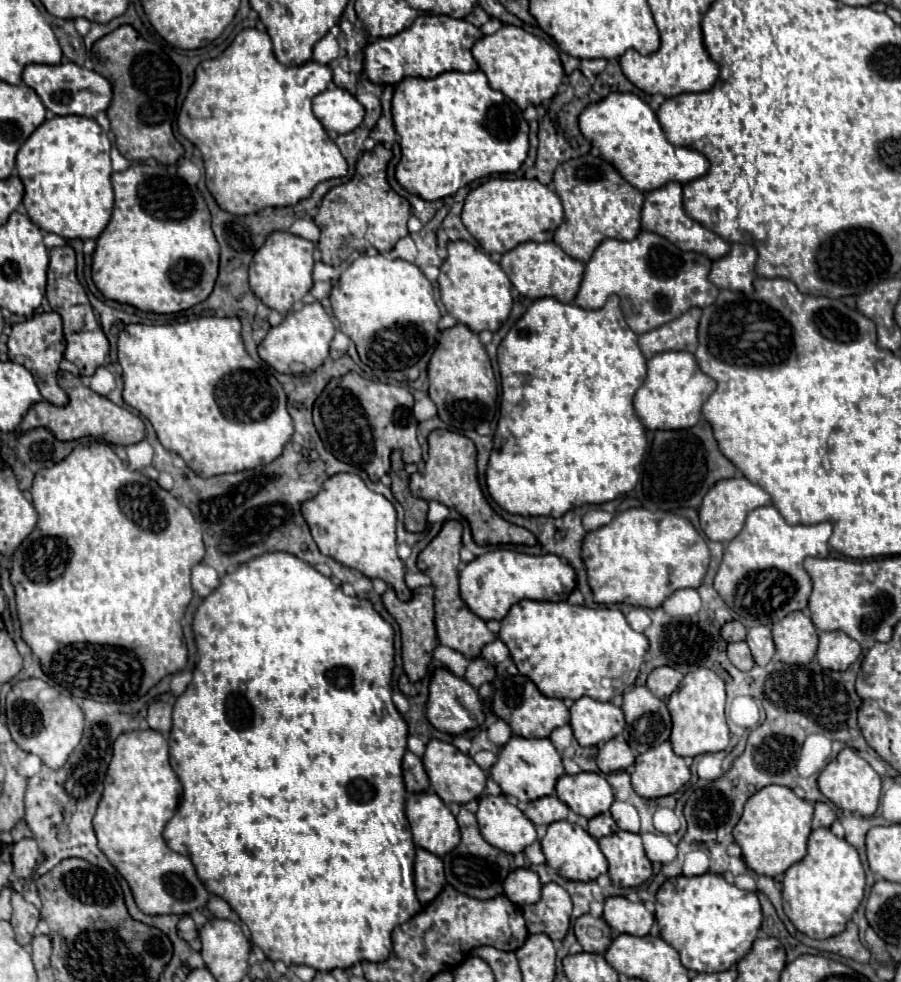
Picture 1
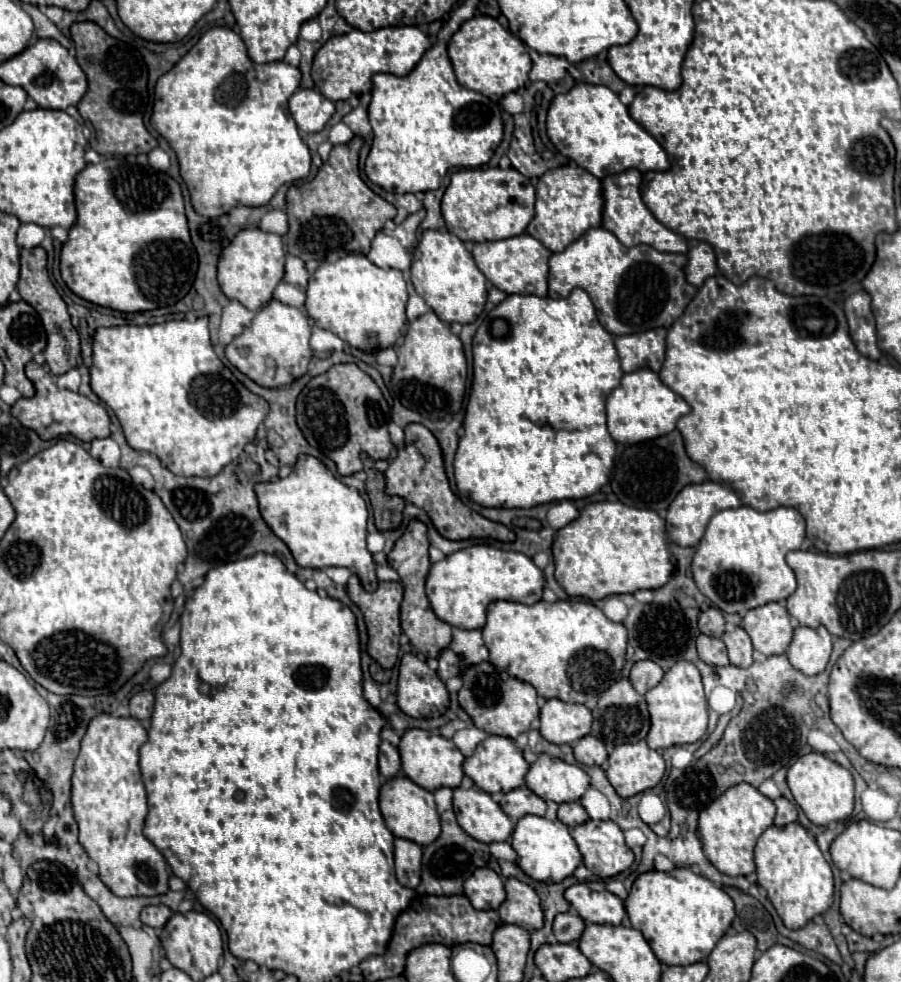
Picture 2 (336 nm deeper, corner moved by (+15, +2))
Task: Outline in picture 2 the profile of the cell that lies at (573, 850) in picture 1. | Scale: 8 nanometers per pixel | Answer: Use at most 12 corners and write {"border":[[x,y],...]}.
{"border":[[517,821],[511,847],[531,879],[561,883],[583,861],[567,825]]}

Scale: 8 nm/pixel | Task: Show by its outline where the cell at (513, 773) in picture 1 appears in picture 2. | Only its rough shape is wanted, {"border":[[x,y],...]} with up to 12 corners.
{"border":[[489,735],[463,763],[487,793],[525,785],[513,739]]}

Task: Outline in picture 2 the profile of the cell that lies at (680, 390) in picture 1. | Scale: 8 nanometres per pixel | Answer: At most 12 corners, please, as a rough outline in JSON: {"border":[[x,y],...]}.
{"border":[[649,369],[607,397],[617,443],[667,435],[691,407]]}

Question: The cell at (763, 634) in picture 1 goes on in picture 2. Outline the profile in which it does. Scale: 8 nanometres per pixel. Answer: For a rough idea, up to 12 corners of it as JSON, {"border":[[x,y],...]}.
{"border":[[743,627],[723,639],[731,665],[745,669],[753,663],[753,645]]}

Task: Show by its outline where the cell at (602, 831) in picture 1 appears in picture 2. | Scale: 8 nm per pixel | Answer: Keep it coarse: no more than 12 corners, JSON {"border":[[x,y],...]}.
{"border":[[579,801],[561,803],[557,817],[567,827],[589,819]]}

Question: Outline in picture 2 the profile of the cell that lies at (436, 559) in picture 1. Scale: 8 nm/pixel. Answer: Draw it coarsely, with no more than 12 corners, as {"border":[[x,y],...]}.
{"border":[[409,521],[387,561],[405,595],[401,629],[425,657],[451,643],[451,625],[425,595],[427,529]]}

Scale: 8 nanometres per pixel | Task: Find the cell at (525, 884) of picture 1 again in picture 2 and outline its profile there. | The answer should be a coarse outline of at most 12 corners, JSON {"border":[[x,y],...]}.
{"border":[[489,867],[463,883],[475,909],[505,901],[503,879]]}

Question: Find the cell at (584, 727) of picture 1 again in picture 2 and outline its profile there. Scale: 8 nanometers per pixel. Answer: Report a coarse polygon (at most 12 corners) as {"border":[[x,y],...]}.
{"border":[[547,699],[539,713],[541,735],[555,745],[591,731],[591,711]]}

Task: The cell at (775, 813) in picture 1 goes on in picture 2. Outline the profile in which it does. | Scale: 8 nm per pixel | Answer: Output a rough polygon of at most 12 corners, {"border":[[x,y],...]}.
{"border":[[737,783],[699,813],[705,857],[725,875],[755,871],[773,801]]}

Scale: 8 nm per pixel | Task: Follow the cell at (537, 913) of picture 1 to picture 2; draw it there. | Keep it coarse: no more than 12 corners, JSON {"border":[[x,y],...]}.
{"border":[[505,879],[501,923],[527,931],[543,927],[533,887]]}

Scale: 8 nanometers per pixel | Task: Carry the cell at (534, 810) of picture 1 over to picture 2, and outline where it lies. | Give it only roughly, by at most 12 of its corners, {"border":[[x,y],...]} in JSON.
{"border":[[525,785],[505,793],[499,805],[511,819],[543,817],[545,801]]}

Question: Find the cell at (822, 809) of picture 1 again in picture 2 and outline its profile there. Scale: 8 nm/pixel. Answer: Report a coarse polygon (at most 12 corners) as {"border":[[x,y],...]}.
{"border":[[777,797],[777,827],[797,821],[797,809],[785,797]]}

